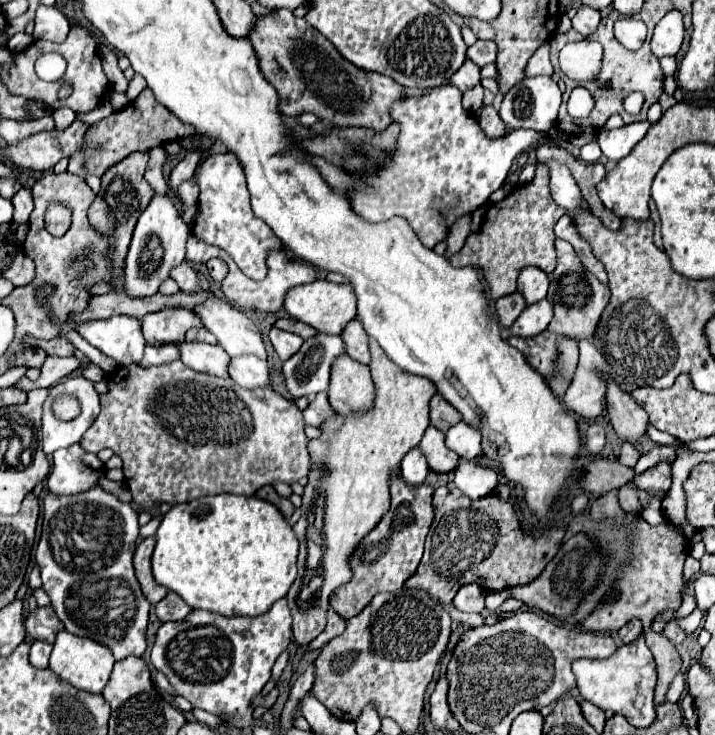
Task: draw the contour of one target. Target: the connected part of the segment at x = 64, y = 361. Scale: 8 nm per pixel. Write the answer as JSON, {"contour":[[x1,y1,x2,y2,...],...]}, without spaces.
{"contour":[[47,356,45,362,43,362,43,366,41,366,41,374,39,374,37,380,30,381,26,377,22,377,15,384,15,387,26,392,36,388,49,388,49,386,57,384,63,376,73,374,79,366,81,366,81,362,75,356,65,356,65,358]]}

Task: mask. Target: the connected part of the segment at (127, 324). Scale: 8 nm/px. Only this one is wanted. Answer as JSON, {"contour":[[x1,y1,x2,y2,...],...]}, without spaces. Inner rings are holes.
{"contour":[[115,316,107,320,93,320,75,324,75,332,103,354,115,358,119,366,139,362,145,348,141,322,131,316]]}

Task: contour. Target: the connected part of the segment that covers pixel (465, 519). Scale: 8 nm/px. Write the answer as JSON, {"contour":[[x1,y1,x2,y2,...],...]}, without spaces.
{"contour":[[453,482,435,490,433,508,435,520,425,540,423,560,419,570,405,582,405,588,427,590,441,604,453,602,453,596,465,584,477,584,483,592,495,592,505,586,533,582,559,552,561,540,567,532,567,526,555,524,539,538,525,536,511,500,501,502,497,492,471,500,463,496]]}

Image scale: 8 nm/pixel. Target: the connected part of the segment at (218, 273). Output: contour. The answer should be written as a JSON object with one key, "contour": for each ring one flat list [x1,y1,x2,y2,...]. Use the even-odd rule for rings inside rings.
{"contour":[[211,258,211,260,207,260,205,266,207,266,209,276,211,276,215,282,221,282,221,280,227,276,227,264,221,262,219,258]]}

